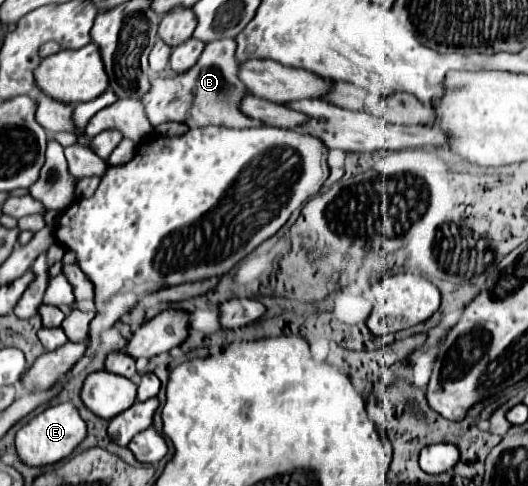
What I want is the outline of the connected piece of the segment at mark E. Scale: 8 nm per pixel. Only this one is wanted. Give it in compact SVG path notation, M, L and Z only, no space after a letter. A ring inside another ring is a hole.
M64 402L58 406L48 406L16 432L16 452L26 466L48 466L68 458L84 438L86 438L84 420L70 402Z

